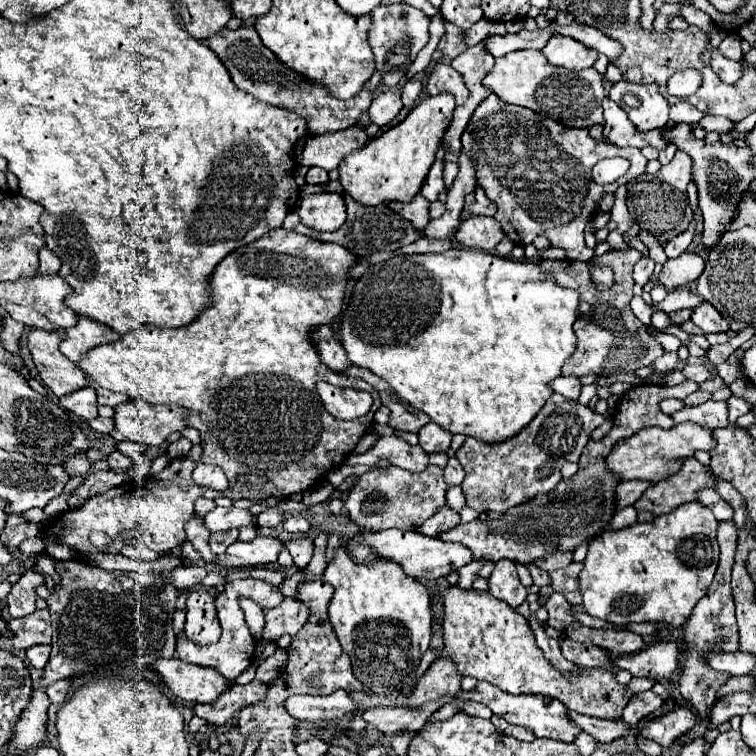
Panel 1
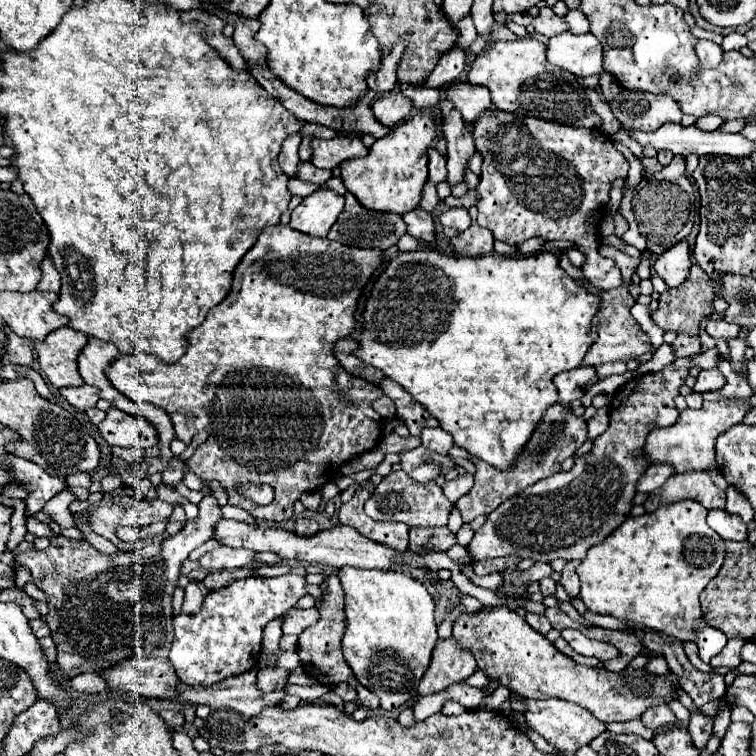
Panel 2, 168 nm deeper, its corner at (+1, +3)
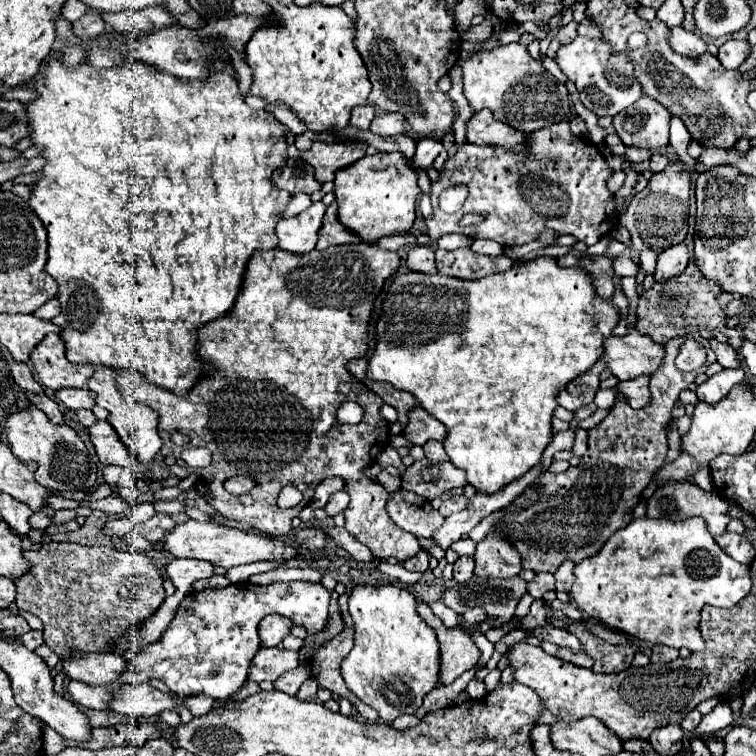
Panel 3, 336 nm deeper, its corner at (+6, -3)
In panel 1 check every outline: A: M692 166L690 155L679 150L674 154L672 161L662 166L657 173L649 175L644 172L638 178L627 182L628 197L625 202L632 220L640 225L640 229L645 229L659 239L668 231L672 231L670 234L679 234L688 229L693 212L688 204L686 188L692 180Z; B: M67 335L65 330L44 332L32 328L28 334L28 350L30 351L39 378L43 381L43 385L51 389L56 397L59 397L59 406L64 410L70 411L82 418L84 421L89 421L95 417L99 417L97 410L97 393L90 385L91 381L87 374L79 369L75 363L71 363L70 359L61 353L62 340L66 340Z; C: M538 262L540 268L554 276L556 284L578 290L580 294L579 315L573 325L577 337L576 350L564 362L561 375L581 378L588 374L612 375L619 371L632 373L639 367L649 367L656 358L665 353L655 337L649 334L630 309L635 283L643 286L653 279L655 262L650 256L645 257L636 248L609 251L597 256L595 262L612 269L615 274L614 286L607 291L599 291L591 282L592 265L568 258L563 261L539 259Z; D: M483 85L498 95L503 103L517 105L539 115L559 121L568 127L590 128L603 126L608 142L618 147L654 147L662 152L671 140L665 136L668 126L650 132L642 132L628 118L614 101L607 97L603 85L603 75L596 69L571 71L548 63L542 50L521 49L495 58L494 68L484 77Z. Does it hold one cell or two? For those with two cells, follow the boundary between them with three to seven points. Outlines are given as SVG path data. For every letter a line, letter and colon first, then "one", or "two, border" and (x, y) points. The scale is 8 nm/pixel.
A: one
B: two, border (89, 385), (74, 390), (59, 397)
C: two, border (642, 255), (632, 267), (631, 277), (635, 282)
D: two, border (606, 95), (601, 103), (603, 125)

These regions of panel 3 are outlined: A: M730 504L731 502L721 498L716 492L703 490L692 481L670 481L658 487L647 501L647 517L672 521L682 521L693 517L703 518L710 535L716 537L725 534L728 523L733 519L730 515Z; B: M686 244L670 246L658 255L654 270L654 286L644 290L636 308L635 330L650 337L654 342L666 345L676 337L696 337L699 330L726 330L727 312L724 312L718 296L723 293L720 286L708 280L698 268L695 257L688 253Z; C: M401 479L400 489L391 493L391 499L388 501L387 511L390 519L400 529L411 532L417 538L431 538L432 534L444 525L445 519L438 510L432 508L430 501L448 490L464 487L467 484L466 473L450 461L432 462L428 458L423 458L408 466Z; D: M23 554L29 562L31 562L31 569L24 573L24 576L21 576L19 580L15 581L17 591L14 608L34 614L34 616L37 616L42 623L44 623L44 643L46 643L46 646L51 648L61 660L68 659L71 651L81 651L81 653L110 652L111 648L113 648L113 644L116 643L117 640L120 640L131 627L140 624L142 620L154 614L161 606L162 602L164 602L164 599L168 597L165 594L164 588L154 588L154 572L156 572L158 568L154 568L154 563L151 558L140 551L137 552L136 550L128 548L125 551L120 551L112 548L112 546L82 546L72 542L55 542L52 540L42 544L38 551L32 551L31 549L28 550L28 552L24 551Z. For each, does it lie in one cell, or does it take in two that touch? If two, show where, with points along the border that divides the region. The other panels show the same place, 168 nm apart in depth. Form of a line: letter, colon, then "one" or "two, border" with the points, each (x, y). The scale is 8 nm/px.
A: one
B: two, border (691, 257), (685, 267), (674, 276), (655, 282)
C: two, border (400, 489), (412, 491), (429, 501)
D: one

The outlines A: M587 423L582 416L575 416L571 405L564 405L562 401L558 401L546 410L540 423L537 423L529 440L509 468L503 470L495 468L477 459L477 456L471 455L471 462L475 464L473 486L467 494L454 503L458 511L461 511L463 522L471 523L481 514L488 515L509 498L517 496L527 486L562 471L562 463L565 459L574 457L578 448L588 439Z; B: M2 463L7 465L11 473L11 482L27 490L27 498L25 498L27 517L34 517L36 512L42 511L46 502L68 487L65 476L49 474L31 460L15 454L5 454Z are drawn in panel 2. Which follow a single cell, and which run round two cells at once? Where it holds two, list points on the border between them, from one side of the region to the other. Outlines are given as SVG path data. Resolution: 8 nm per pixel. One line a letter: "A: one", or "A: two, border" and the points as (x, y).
A: one
B: one

